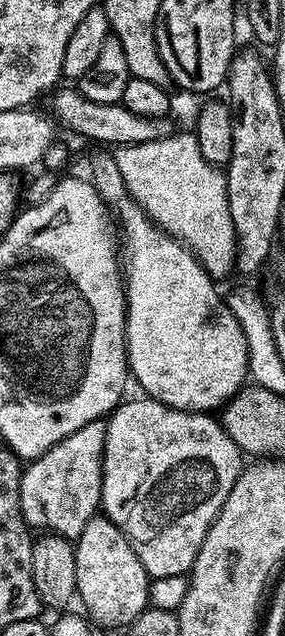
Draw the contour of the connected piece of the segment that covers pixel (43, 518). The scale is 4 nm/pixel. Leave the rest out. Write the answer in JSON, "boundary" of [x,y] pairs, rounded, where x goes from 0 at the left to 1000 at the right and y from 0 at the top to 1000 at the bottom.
{"boundary":[[[368,662],[316,664],[260,682],[193,698],[165,714],[147,714],[102,728],[70,745],[70,794],[88,819],[161,821],[165,835],[270,849],[319,814],[347,807],[344,788],[358,783],[358,712],[372,708],[379,670]]]}

